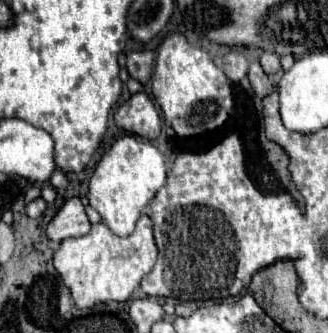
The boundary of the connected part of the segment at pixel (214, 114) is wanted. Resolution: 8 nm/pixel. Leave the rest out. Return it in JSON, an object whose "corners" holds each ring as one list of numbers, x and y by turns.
{"corners":[[170,34,160,44,152,74,152,94,162,108,164,120,182,138,198,136,224,126,234,106,230,80,220,68,216,68,204,50,190,46,182,34]]}

